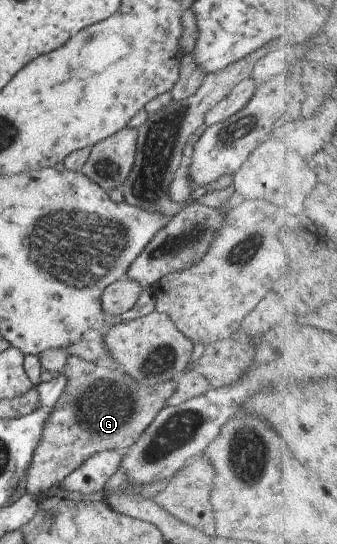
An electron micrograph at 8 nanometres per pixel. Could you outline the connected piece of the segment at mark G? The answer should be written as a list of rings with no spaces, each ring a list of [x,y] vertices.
[[[69,357],[59,373],[65,375],[67,385],[61,391],[42,427],[25,483],[26,494],[39,496],[70,475],[87,457],[112,448],[123,449],[137,439],[165,401],[175,391],[175,380],[157,385],[139,385],[127,373],[111,367],[99,367],[79,357]]]

